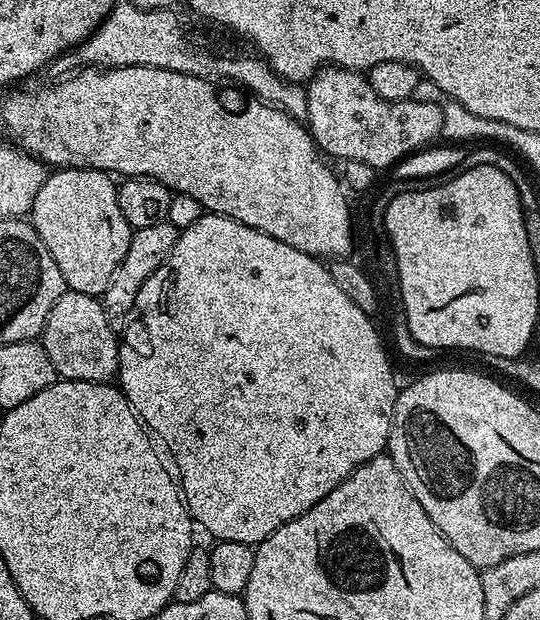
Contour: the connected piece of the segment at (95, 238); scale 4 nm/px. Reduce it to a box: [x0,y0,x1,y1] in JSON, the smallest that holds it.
[29,168,132,297]

